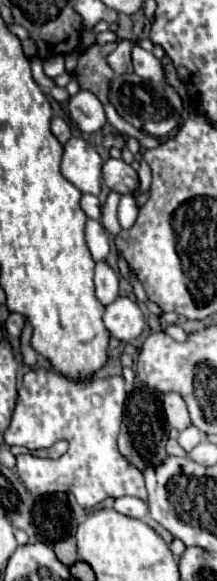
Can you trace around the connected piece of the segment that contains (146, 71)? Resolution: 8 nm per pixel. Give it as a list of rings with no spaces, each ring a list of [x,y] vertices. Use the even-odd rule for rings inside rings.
[[[140,45],[132,47],[132,65],[134,65],[134,73],[140,75],[142,79],[150,79],[156,83],[164,79],[160,61],[150,51],[144,51]]]

